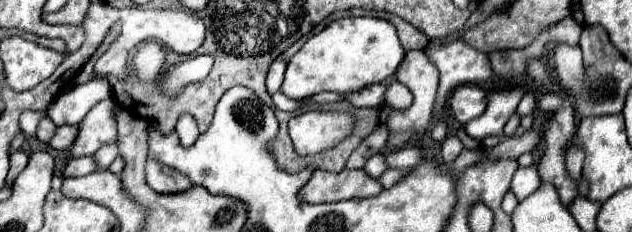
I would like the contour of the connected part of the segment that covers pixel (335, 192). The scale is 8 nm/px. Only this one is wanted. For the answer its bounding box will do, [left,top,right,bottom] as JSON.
[300,169,382,203]

